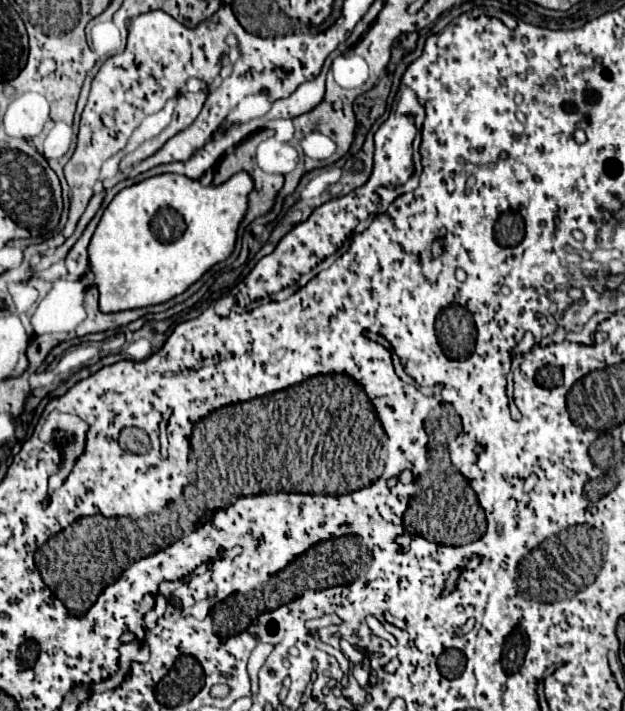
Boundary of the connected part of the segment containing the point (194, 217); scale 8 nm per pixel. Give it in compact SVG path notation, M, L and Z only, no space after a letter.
M162 174L118 192L104 210L88 246L90 272L94 274L94 286L100 292L100 312L112 314L168 302L188 290L188 286L200 280L214 264L226 260L234 250L236 232L244 218L244 210L248 208L250 192L252 178L248 178L248 174L236 174L236 178L230 178L220 186L202 186L180 174Z

